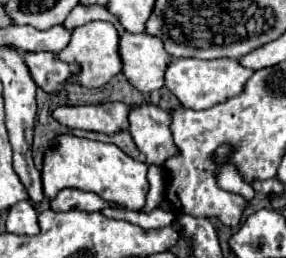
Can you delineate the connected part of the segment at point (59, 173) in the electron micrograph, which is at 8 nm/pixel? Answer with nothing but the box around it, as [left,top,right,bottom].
[42,135,148,211]

